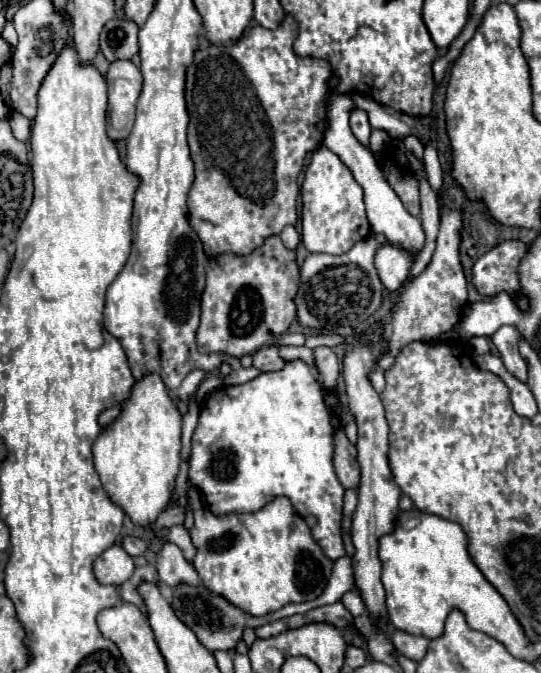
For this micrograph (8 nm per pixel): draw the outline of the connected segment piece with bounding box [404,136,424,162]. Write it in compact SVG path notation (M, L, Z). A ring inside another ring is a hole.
M406 136L404 138L404 146L422 162L422 154L424 154L424 146L422 146L422 142L418 140L418 138L414 138L414 136Z

